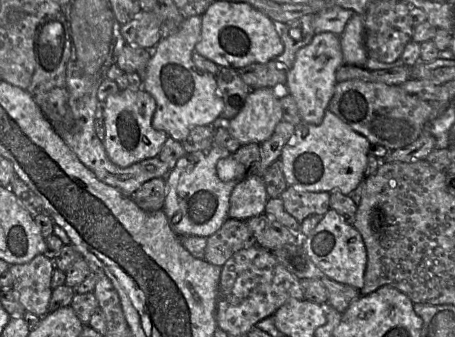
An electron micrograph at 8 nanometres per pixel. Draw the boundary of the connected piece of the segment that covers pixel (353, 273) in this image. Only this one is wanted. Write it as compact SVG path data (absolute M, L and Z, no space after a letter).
M329 209L316 227L301 239L301 245L312 262L330 279L358 290L364 285L367 251L361 234L333 209Z

